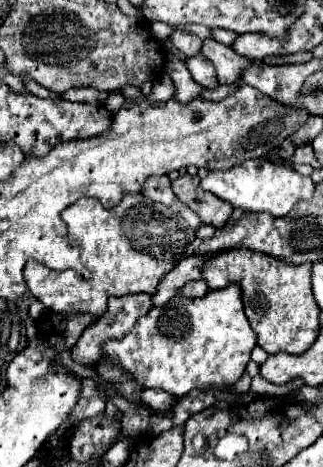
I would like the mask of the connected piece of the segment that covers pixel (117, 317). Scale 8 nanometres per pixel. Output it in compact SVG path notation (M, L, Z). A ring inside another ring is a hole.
M148 293L110 297L108 311L82 333L80 341L72 349L72 359L84 365L96 365L98 347L108 339L122 339L124 335L128 335L134 329L136 321L150 309L152 295Z

